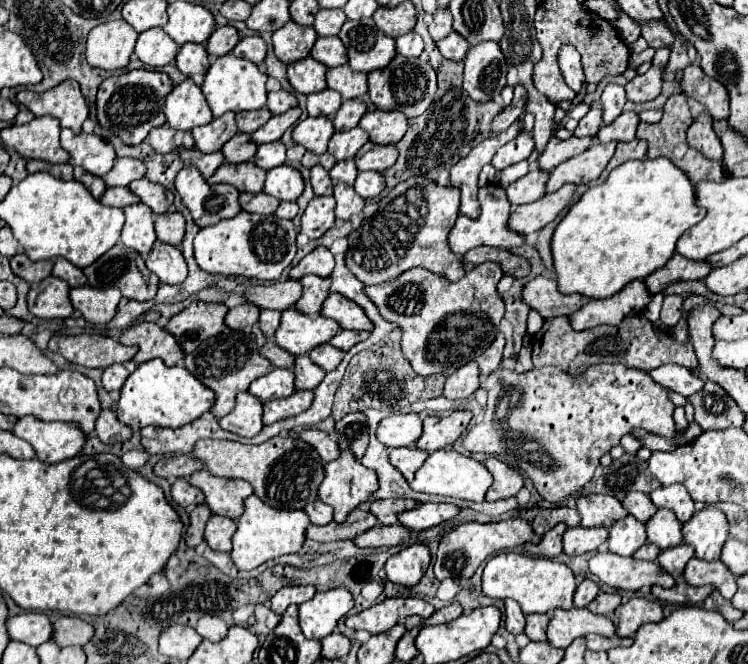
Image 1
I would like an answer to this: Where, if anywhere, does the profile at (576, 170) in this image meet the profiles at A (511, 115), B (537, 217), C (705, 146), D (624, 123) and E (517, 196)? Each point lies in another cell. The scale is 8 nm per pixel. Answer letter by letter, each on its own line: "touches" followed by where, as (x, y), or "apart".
A: apart
B: touches (561, 186)
C: apart
D: touches (606, 143)
E: touches (546, 182)

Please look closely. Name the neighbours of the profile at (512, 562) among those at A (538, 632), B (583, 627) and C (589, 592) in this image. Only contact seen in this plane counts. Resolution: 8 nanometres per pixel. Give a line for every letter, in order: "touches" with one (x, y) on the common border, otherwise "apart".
A: touches (537, 612)
B: touches (561, 608)
C: touches (573, 594)

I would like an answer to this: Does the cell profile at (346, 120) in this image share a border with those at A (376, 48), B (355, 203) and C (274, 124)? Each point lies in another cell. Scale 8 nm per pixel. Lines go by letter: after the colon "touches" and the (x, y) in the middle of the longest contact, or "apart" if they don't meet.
A: apart
B: apart
C: apart

